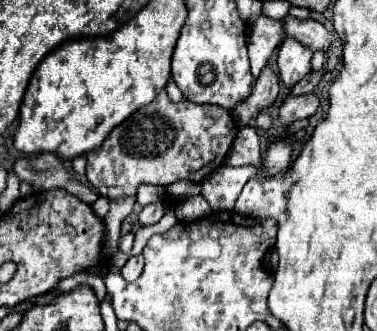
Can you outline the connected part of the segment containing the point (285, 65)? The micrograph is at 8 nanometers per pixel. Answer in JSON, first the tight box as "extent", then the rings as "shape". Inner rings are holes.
{"extent":[278,39,312,87],"shape":[[[288,39],[278,51],[278,75],[286,87],[294,87],[302,77],[310,73],[312,49],[302,43]]]}

